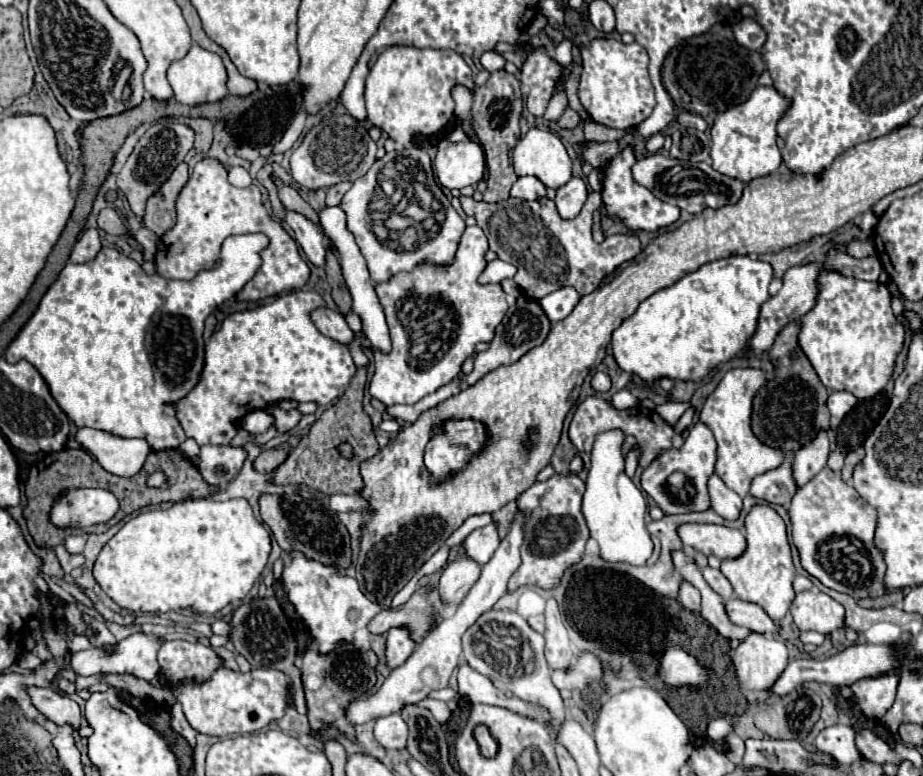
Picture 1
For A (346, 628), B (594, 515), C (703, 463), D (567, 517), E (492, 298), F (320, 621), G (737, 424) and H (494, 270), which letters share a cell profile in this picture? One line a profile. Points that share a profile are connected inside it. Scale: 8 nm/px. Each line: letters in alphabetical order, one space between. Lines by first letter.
A F
B
C
D
E
G
H

